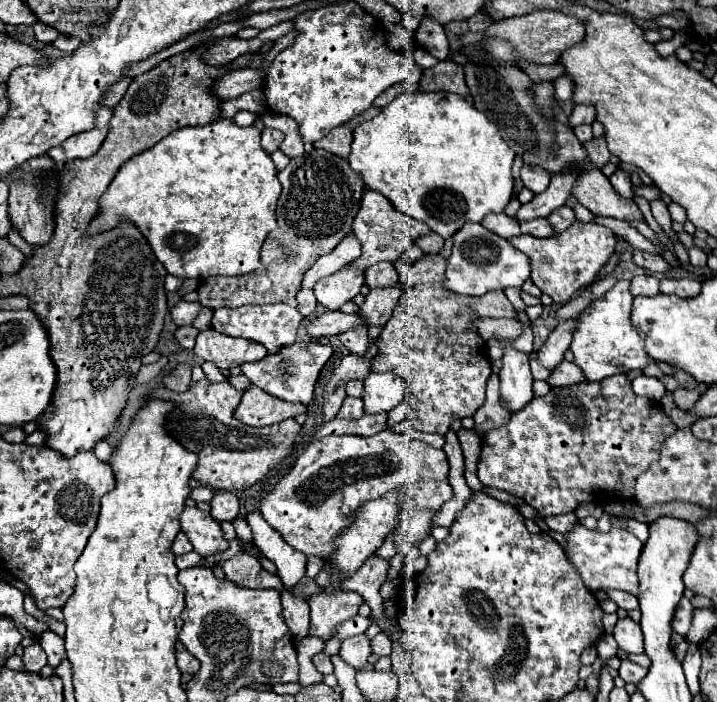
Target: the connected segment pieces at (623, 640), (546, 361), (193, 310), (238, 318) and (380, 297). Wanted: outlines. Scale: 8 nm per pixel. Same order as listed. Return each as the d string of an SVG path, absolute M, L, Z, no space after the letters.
M630 617L618 619L612 635L614 635L618 647L624 649L626 653L644 653L644 641L642 641L640 625L636 621L632 621Z
M576 319L560 321L558 327L550 333L548 341L542 345L542 349L538 351L538 361L546 369L554 369L562 361L564 353L570 347L570 341L572 341L572 335L574 335L574 327L576 327Z
M178 301L176 307L172 307L170 315L172 315L172 321L182 327L182 325L192 325L192 321L196 319L196 315L202 311L202 305L200 303L188 303L188 301Z
M272 303L272 305L244 305L236 309L216 309L212 317L212 327L218 333L230 335L230 337L242 337L256 341L266 347L268 355L278 353L282 347L288 347L294 343L296 331L302 325L302 315L298 309L286 305L286 303Z
M386 287L386 289L370 291L364 305L360 307L358 315L362 315L362 319L366 319L366 323L364 323L366 327L386 325L386 321L390 319L400 297L402 297L400 287Z

